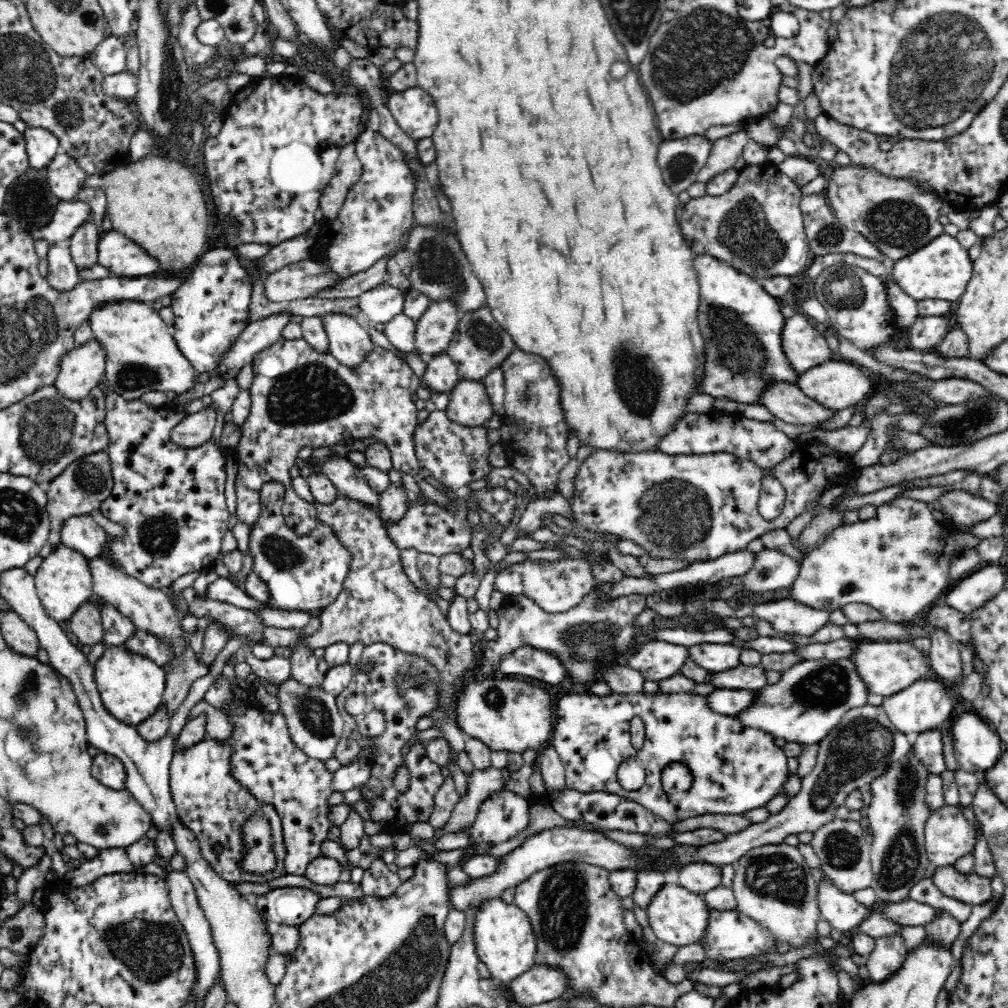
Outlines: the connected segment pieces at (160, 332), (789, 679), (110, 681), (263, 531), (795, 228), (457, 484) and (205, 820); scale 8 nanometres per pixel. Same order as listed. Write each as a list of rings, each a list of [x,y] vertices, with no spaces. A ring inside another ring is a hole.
[[[125,301],[116,304],[104,304],[96,308],[88,318],[93,338],[102,343],[106,351],[106,368],[103,381],[111,391],[123,396],[126,400],[139,399],[142,394],[150,390],[172,390],[178,394],[188,392],[196,383],[197,372],[192,363],[184,357],[174,339],[174,327],[166,325],[164,320],[149,303],[140,301]]]
[[[804,659],[784,670],[775,684],[766,684],[758,690],[756,702],[738,714],[744,727],[760,728],[786,742],[819,744],[830,734],[848,710],[867,704],[868,687],[850,659]]]
[[[109,646],[93,667],[102,703],[120,722],[137,725],[152,716],[163,703],[167,671],[148,657],[132,653],[122,646]]]
[[[266,482],[260,492],[261,515],[257,524],[251,528],[249,550],[254,558],[254,567],[252,571],[268,585],[269,597],[266,602],[258,601],[254,597],[248,596],[244,590],[234,590],[227,580],[219,577],[208,585],[206,594],[212,600],[219,600],[231,604],[241,609],[258,610],[258,608],[276,608],[286,611],[310,611],[326,608],[332,604],[333,600],[343,591],[344,580],[350,573],[350,564],[352,556],[344,547],[340,538],[330,527],[321,521],[318,522],[316,530],[312,530],[308,536],[299,536],[295,530],[286,525],[283,518],[282,506],[286,489],[281,482]]]
[[[767,163],[755,164],[744,166],[737,176],[736,182],[730,187],[728,192],[722,193],[720,196],[712,197],[708,192],[699,198],[691,198],[687,203],[681,205],[682,211],[679,213],[679,221],[681,226],[682,234],[688,243],[688,246],[693,250],[695,254],[698,255],[710,255],[714,258],[720,259],[725,263],[730,263],[734,268],[742,271],[748,276],[763,279],[771,276],[787,276],[795,280],[808,268],[812,261],[812,252],[809,247],[809,242],[807,241],[807,236],[805,235],[805,226],[803,223],[802,211],[800,210],[800,202],[802,193],[800,191],[801,186],[794,183],[789,176],[786,176],[783,172],[780,172],[778,166]]]
[[[436,409],[430,412],[426,421],[416,426],[412,439],[419,464],[428,468],[432,478],[436,478],[452,494],[463,491],[474,480],[486,478],[493,468],[490,464],[491,445],[486,428],[462,426],[450,420],[444,411]]]
[[[205,738],[192,746],[175,751],[169,772],[171,799],[180,822],[197,836],[204,860],[207,860],[224,880],[233,884],[241,882],[264,884],[287,873],[284,866],[286,847],[282,839],[280,815],[272,804],[259,803],[242,783],[238,783],[232,775],[230,756],[232,756],[230,743],[211,738]],[[252,813],[264,815],[272,827],[272,849],[276,853],[276,870],[264,875],[250,874],[239,867],[239,862],[245,855],[245,846],[241,844],[241,826]],[[214,844],[221,844],[222,851],[214,852]]]

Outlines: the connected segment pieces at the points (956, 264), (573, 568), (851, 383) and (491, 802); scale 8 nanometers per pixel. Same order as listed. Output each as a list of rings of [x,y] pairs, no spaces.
[[[944,233],[924,245],[924,248],[895,261],[890,275],[897,286],[914,300],[954,301],[964,295],[972,273],[973,262],[968,257],[968,249],[964,248],[956,237]]]
[[[568,558],[556,562],[530,561],[529,559],[497,573],[493,588],[506,596],[522,594],[538,603],[541,609],[549,613],[567,611],[579,605],[584,596],[596,589],[588,560]]]
[[[837,359],[818,364],[818,366],[803,372],[796,380],[796,385],[806,396],[835,412],[848,408],[848,406],[855,406],[858,402],[866,401],[879,386],[864,374],[863,368],[858,364]]]
[[[501,789],[480,804],[476,820],[462,831],[467,831],[474,844],[506,842],[528,826],[529,810],[528,798]]]

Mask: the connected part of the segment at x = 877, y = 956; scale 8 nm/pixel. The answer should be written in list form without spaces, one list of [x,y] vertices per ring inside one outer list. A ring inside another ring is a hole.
[[[882,936],[876,939],[874,950],[867,956],[866,965],[870,972],[869,981],[882,983],[892,973],[898,972],[908,956],[908,949],[901,936]]]

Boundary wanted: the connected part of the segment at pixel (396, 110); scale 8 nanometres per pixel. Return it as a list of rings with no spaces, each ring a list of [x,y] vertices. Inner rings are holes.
[[[408,88],[388,98],[387,107],[398,126],[415,141],[433,135],[438,122],[437,106],[422,88]]]

